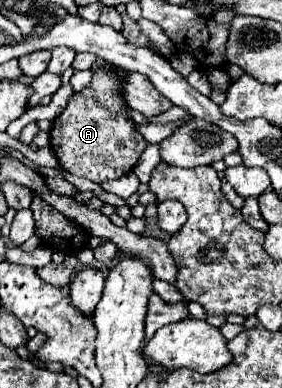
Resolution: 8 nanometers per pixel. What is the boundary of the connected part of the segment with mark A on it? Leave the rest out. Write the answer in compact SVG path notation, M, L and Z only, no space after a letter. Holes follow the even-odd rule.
M97 61L91 71L91 83L73 93L63 113L53 121L53 129L49 131L49 147L69 173L85 177L93 183L103 183L127 175L147 147L147 141L139 135L139 131L135 131L131 109L123 103L123 95L119 95L123 71L107 61ZM103 67L111 67L111 71L103 71Z

